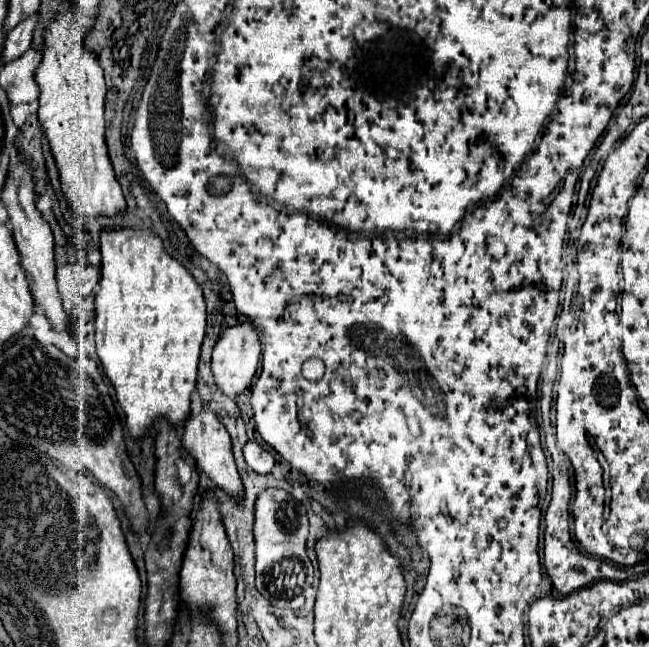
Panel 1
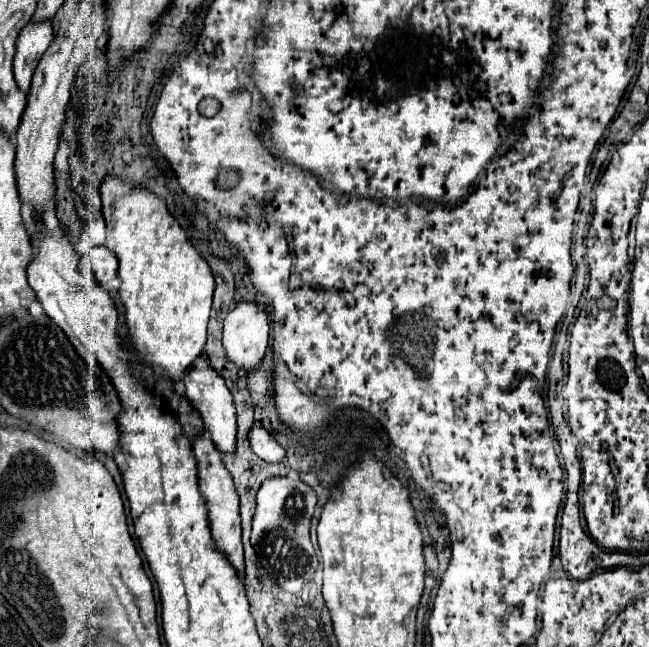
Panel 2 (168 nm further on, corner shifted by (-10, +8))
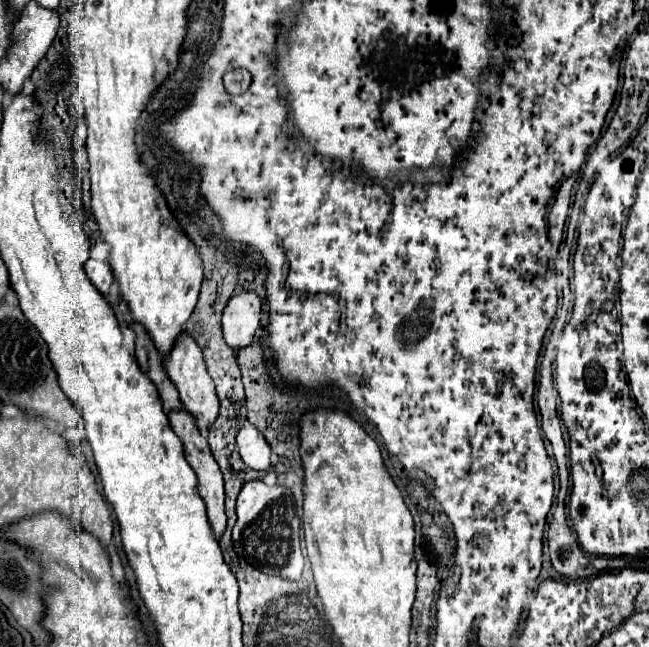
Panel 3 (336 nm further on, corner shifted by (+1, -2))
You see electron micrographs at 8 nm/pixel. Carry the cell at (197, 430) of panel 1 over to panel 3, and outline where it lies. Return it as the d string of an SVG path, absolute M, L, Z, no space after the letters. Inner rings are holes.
M189 334L181 336L181 340L177 342L177 348L173 348L173 352L169 354L165 366L167 366L167 374L169 374L171 382L179 390L179 398L183 402L183 408L199 422L199 428L201 428L203 436L207 438L209 428L213 426L213 422L217 420L217 414L219 414L219 398L215 394L215 384L213 384L211 376L207 374L203 354L201 354L199 346L195 344L195 340Z

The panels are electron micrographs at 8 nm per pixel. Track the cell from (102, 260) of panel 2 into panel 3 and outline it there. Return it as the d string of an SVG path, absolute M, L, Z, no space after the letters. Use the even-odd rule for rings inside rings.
M89 258L87 262L85 262L85 272L87 272L87 276L91 278L93 286L105 296L105 294L109 292L111 282L113 282L113 274L111 274L109 264L107 264L107 262L99 262L99 260Z

